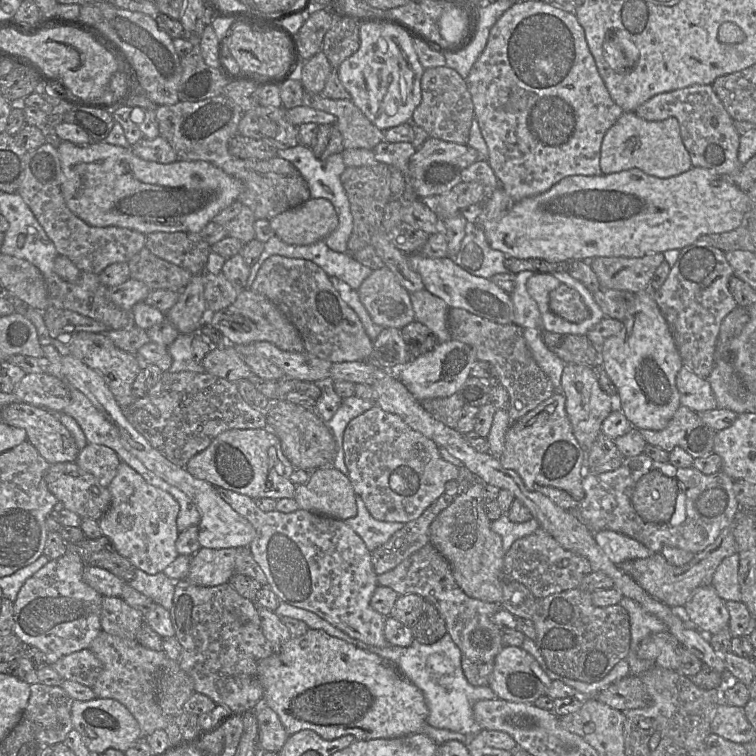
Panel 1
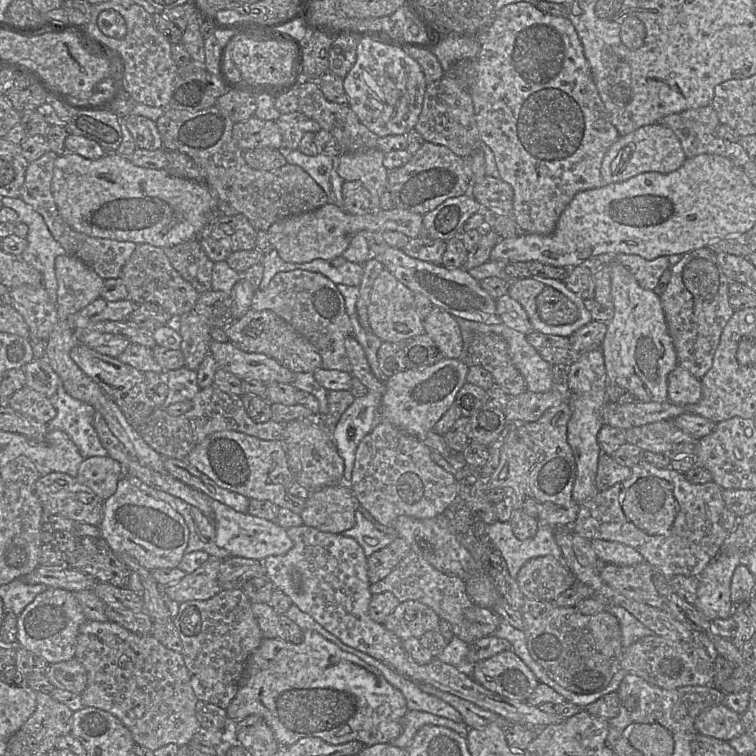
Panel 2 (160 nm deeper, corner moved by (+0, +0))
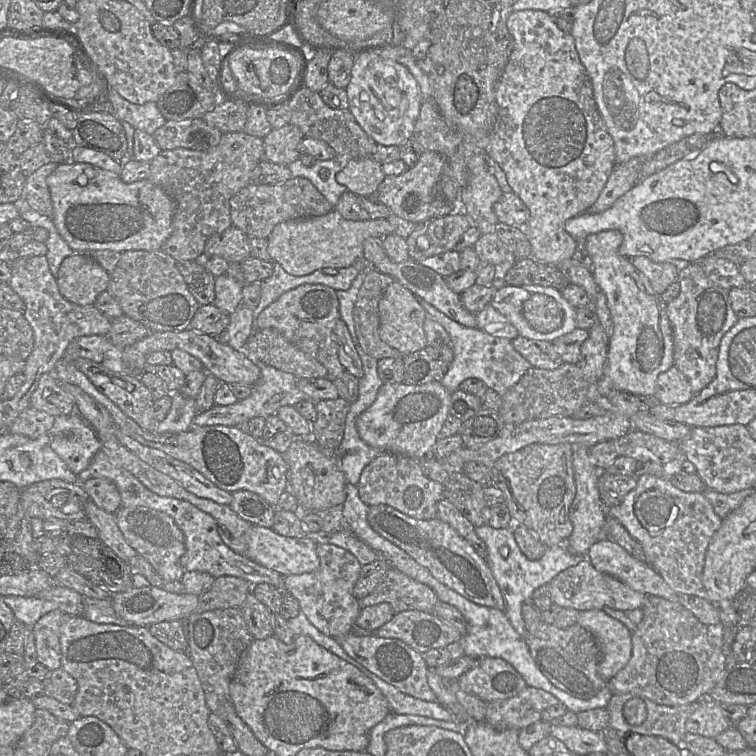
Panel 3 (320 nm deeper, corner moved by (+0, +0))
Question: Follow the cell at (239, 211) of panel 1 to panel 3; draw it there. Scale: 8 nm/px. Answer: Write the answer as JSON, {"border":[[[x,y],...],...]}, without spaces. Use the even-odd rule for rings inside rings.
{"border":[[[231,225],[207,240],[204,253],[220,256],[228,263],[241,263],[250,256],[248,238],[243,231]]]}

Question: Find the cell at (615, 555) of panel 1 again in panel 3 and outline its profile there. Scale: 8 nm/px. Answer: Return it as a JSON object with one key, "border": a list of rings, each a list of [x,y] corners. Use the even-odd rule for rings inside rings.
{"border":[[[612,540],[597,541],[586,557],[596,570],[619,579],[637,592],[678,601],[678,594],[653,567],[637,560]]]}

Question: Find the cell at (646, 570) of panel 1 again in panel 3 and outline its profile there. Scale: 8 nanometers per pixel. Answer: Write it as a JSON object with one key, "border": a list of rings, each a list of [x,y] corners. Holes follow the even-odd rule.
{"border":[[[583,558],[576,565],[558,573],[549,583],[550,598],[553,604],[561,608],[582,610],[601,610],[609,607],[628,611],[642,608],[646,595],[637,592],[617,578],[602,573],[594,568],[588,558]]]}

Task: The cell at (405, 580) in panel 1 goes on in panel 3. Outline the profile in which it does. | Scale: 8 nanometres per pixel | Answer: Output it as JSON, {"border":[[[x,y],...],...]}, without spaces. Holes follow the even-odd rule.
{"border":[[[391,567],[380,584],[359,600],[361,609],[386,602],[395,613],[406,610],[433,612],[438,602],[435,592],[427,585]]]}

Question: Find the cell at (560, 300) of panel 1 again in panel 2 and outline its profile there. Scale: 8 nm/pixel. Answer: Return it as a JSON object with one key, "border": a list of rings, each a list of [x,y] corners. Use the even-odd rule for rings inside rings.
{"border":[[[547,286],[536,299],[540,319],[548,325],[573,324],[579,318],[577,306],[558,290]]]}

